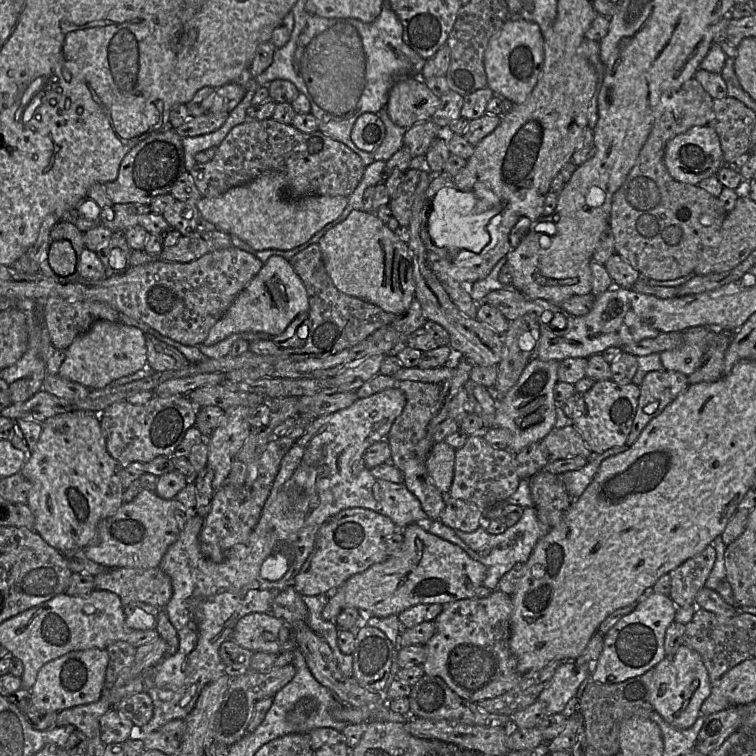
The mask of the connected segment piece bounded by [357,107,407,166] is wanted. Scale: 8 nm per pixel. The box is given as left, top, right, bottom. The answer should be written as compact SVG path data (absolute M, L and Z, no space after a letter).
M383 107L377 113L385 125L386 133L382 143L375 150L357 150L357 154L362 159L364 166L375 161L388 161L394 153L403 147L403 138L407 131L407 128L398 126L391 120L386 107Z

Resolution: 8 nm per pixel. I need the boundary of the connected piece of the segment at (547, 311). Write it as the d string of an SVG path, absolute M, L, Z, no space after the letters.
M513 286L489 292L483 303L498 309L509 322L524 314L534 313L538 316L539 325L551 325L553 316L564 312L560 305L544 299L528 298Z

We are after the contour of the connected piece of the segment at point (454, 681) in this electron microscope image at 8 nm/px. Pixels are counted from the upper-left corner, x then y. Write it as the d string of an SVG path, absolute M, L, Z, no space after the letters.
M498 589L486 598L469 598L443 605L442 612L435 619L435 634L425 645L424 673L440 677L458 696L475 704L508 692L523 677L516 669L517 661L510 650L512 611L512 597Z

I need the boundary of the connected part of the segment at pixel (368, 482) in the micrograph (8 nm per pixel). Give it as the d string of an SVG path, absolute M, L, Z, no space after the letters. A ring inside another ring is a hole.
M389 388L357 399L347 408L312 420L304 434L283 457L258 524L247 541L233 546L226 552L223 562L212 562L201 551L199 537L205 519L196 515L185 524L159 566L172 582L173 595L164 611L177 631L179 647L174 655L164 657L154 666L154 686L147 692L153 701L153 716L140 728L141 739L143 735L156 731L171 720L185 720L193 710L203 688L226 674L226 666L219 655L221 644L231 639L233 629L242 617L251 613L270 613L274 599L283 590L295 585L296 575L315 548L320 528L332 516L348 508L366 508L388 516L398 530L403 530L412 523L426 524L430 521L420 501L404 483L393 483L374 477L363 459L364 453L372 444L386 440L405 403L405 395L401 390ZM289 559L289 567L282 575L284 570L280 571L276 561L288 562Z

